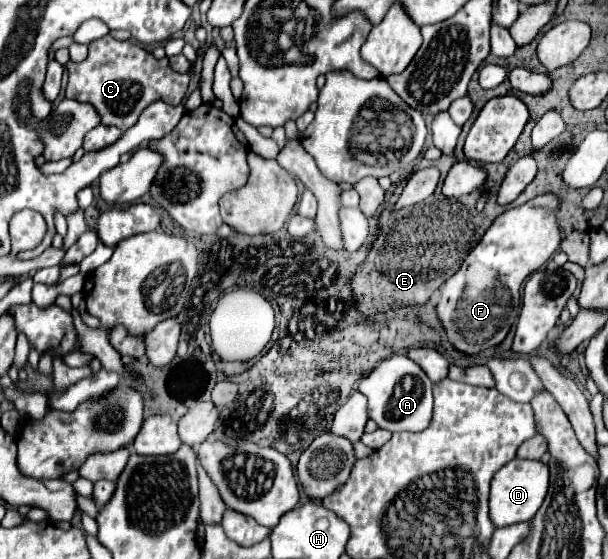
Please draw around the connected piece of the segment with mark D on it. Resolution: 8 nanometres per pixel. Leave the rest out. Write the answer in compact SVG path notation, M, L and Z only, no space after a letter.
M512 459L500 471L496 471L490 483L490 501L488 501L494 527L500 529L514 523L530 521L544 501L544 495L548 491L548 479L550 479L550 471L542 461Z

